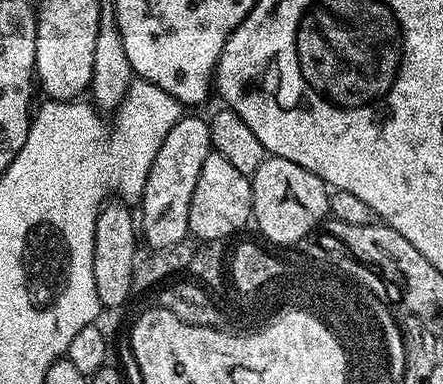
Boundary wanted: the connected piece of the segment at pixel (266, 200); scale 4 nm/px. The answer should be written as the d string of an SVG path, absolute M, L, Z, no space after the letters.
M267 157L252 176L250 188L254 202L253 222L258 222L263 237L270 243L283 245L287 240L309 236L323 226L330 214L330 191L325 181L287 159Z

